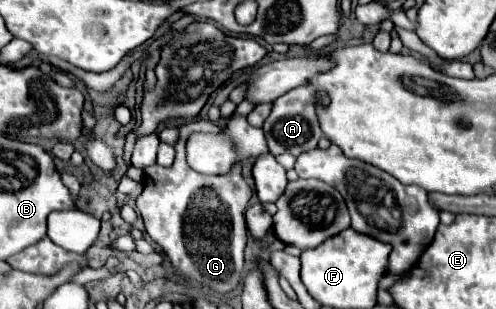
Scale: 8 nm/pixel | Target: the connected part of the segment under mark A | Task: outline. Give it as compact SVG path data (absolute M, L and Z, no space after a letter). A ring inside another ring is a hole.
M299 86L299 88L289 90L287 94L279 96L273 102L271 114L267 116L267 120L263 124L267 146L273 156L279 156L283 152L299 156L303 152L317 148L317 142L323 134L321 134L321 128L319 128L319 122L315 116L315 98L317 98L317 94L311 86Z

